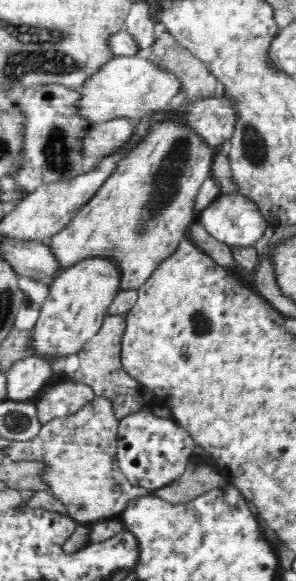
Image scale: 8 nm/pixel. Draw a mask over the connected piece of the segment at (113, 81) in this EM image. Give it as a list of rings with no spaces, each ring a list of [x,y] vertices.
[[[138,54],[117,56],[86,81],[82,88],[78,88],[81,92],[81,102],[77,106],[80,117],[84,117],[90,126],[116,117],[140,121],[140,118],[152,116],[172,106],[181,94],[183,86],[176,73],[169,72],[164,65],[153,64],[149,58]]]

